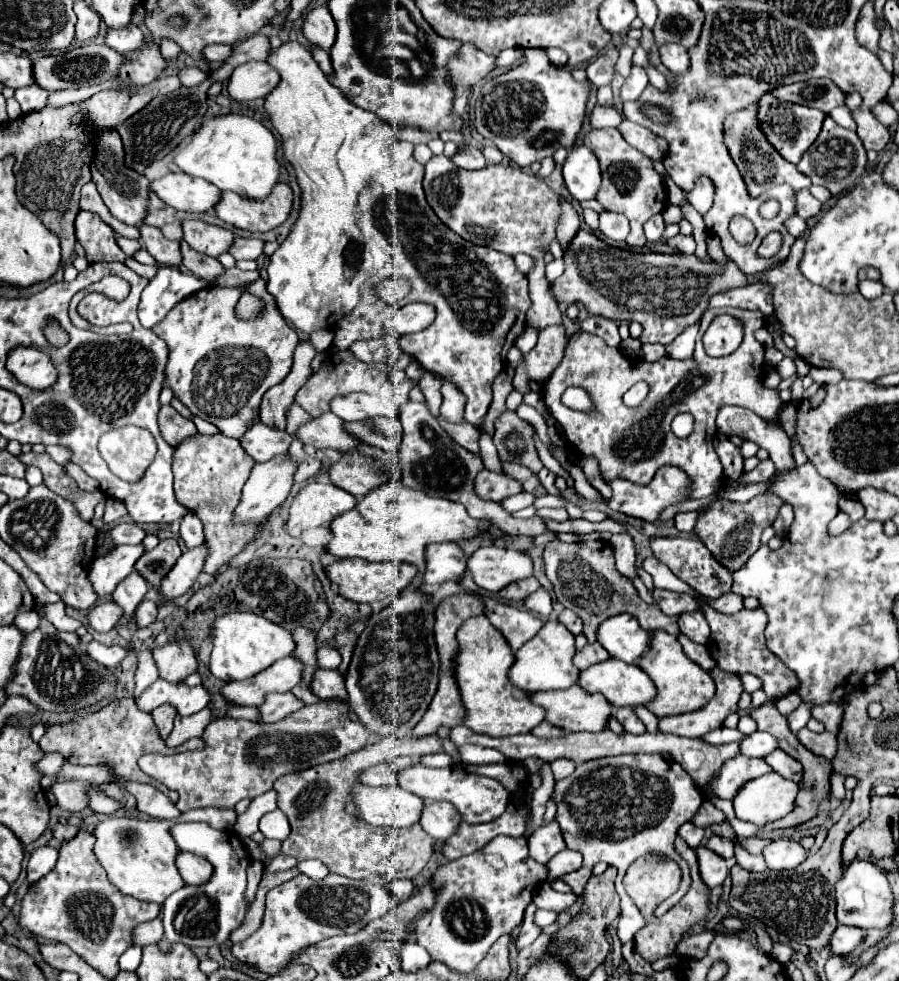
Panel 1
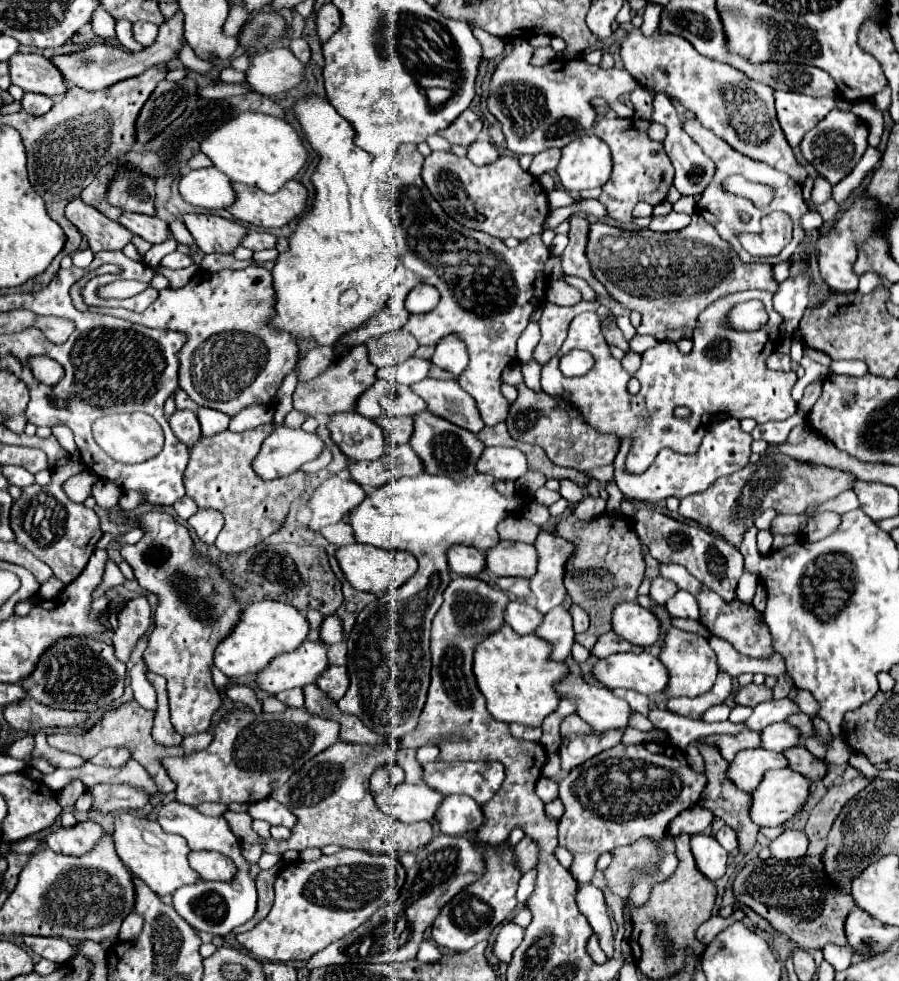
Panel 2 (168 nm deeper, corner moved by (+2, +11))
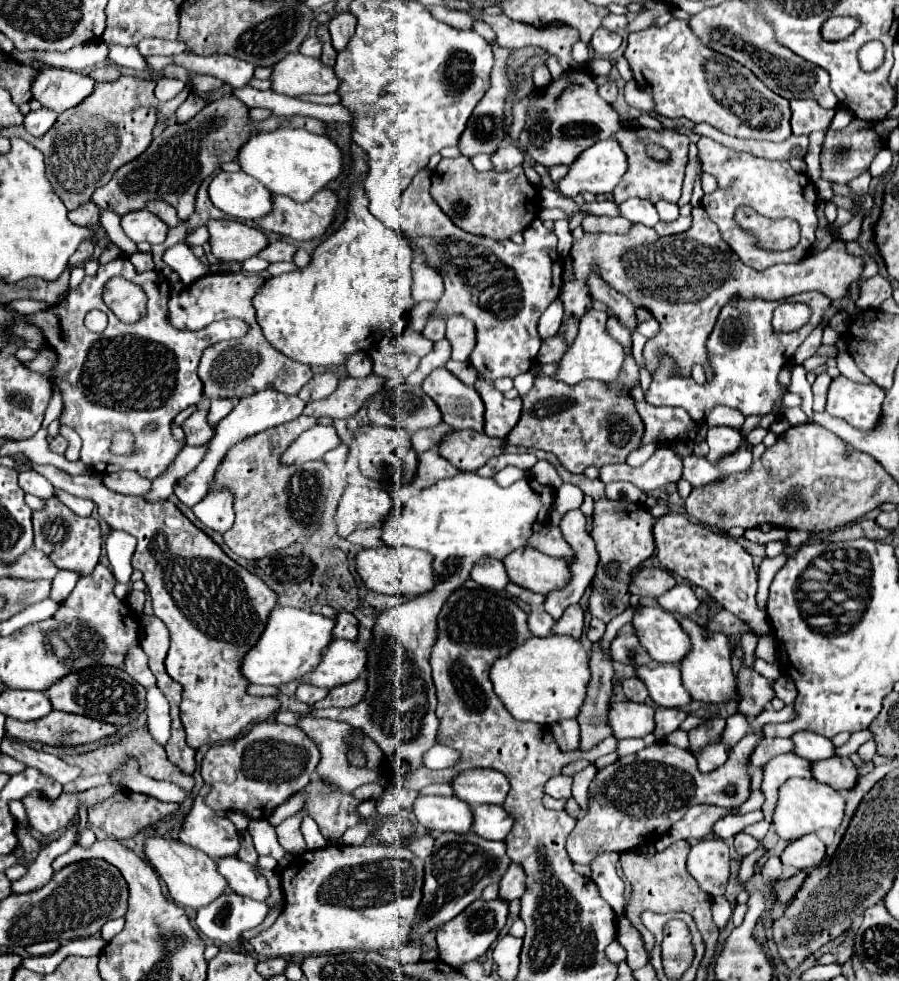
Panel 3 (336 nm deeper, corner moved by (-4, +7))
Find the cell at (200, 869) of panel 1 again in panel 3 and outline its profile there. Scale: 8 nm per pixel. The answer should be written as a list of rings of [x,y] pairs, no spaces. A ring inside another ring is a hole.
[[[235,856],[219,858],[217,864],[219,864],[219,872],[227,878],[229,888],[233,892],[237,892],[237,894],[241,894],[245,898],[261,900],[261,902],[265,902],[269,898],[267,878],[263,882],[263,874],[255,866],[243,862],[243,860],[235,858]]]

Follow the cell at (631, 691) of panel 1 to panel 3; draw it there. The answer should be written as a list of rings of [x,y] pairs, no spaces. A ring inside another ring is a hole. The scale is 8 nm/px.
[[[651,662],[649,666],[637,668],[637,676],[645,682],[649,696],[657,706],[685,708],[687,704],[693,702],[691,694],[687,694],[681,682],[679,668],[673,664]]]

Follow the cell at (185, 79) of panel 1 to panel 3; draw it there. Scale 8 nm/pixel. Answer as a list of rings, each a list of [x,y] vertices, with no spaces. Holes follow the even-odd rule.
[[[161,78],[157,80],[157,86],[155,86],[155,96],[159,102],[167,102],[167,100],[173,100],[181,90],[183,90],[183,82],[181,80],[171,80],[171,78]]]

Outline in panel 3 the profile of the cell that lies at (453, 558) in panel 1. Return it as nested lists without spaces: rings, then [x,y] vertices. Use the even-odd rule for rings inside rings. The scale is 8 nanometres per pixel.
[[[495,558],[479,560],[471,572],[471,578],[483,588],[491,588],[491,590],[505,590],[505,586],[509,584],[509,576],[505,572],[503,562]]]

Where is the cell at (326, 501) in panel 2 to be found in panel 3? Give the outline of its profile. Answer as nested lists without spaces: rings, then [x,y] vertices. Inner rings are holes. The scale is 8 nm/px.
[[[349,486],[337,508],[337,532],[349,536],[359,528],[381,526],[393,510],[393,498],[379,486]]]

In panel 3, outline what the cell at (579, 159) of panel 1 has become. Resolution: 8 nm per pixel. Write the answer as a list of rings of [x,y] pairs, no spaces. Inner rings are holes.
[[[615,136],[601,140],[597,144],[593,144],[591,148],[587,148],[569,168],[569,174],[565,176],[565,180],[561,180],[557,184],[559,192],[567,198],[573,198],[577,194],[583,192],[593,192],[593,194],[609,194],[613,192],[613,188],[619,184],[619,180],[623,178],[627,170],[627,154],[621,150],[621,144],[617,142]]]

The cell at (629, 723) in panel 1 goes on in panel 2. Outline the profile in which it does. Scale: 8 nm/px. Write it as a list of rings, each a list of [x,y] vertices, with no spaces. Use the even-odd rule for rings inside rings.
[[[617,688],[615,694],[617,694],[621,700],[625,700],[625,702],[631,706],[633,712],[639,712],[639,714],[645,714],[645,716],[647,716],[647,712],[649,712],[649,698],[647,698],[647,696],[639,694],[639,692],[635,692],[635,690],[625,690],[625,688]]]

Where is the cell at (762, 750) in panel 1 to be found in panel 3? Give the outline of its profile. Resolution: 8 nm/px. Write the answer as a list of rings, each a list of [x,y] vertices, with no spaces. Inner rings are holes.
[[[797,732],[793,736],[795,742],[795,754],[817,762],[817,760],[827,760],[835,756],[835,746],[829,738],[813,732]]]

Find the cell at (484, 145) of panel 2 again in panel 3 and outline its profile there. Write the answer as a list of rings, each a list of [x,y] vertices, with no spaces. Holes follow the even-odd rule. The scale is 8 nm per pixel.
[[[511,144],[511,146],[503,146],[501,150],[497,150],[493,156],[491,156],[491,162],[495,166],[495,170],[499,172],[505,172],[505,170],[511,170],[515,166],[521,166],[525,160],[525,154],[519,146]]]

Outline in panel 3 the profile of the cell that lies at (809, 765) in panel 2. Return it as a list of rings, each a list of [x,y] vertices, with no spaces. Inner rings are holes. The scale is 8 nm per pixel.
[[[829,758],[829,760],[819,760],[811,764],[813,776],[817,782],[827,784],[839,792],[843,790],[853,790],[857,784],[857,766],[849,758]]]

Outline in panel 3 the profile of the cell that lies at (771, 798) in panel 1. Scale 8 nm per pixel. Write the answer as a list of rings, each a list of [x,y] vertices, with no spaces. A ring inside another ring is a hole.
[[[791,778],[779,790],[779,802],[777,802],[777,810],[773,814],[773,824],[775,824],[777,834],[783,840],[791,842],[795,838],[817,832],[821,828],[837,830],[843,822],[843,816],[845,816],[845,798],[837,790],[833,790],[827,784],[821,784],[817,780]]]

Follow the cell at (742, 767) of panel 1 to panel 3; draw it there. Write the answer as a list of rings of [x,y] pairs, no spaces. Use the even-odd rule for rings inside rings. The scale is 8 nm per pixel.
[[[781,754],[777,758],[773,758],[765,768],[763,768],[763,792],[765,792],[765,804],[763,804],[763,812],[765,812],[765,820],[771,822],[773,818],[773,810],[777,806],[777,794],[779,788],[785,780],[799,776],[799,778],[813,778],[811,772],[811,762],[797,756],[797,754]]]

